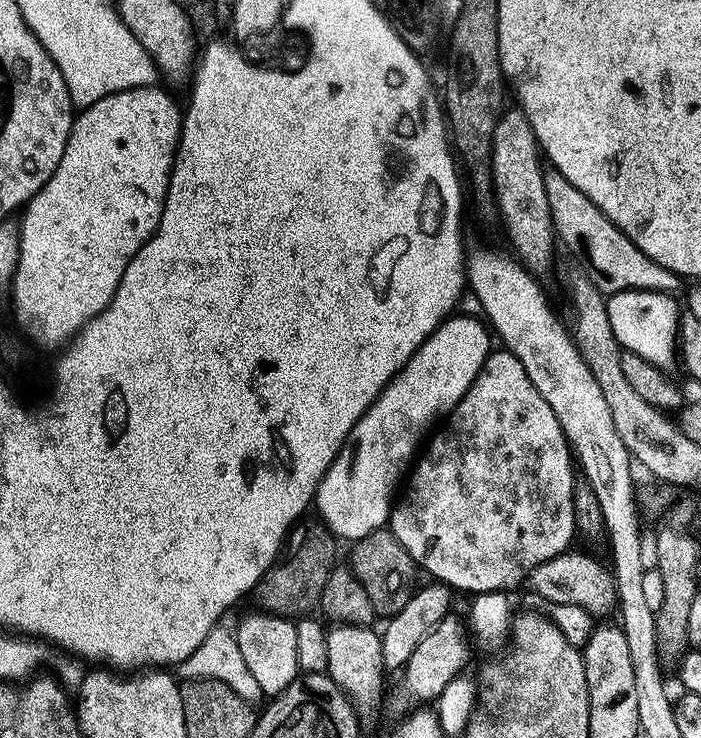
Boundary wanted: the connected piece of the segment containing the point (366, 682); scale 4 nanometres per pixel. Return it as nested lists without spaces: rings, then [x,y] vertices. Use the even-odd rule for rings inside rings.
[[[336,624],[328,628],[326,650],[328,651],[326,675],[348,695],[357,717],[374,715],[384,700],[384,679],[386,679],[380,632],[375,627],[363,624]]]

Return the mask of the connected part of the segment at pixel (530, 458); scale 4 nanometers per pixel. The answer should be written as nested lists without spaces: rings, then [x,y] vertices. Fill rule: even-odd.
[[[493,350],[488,353],[486,362],[480,373],[474,378],[470,390],[466,390],[466,394],[458,402],[458,406],[447,417],[444,426],[445,428],[436,437],[433,435],[427,441],[426,447],[419,453],[418,459],[411,469],[410,479],[407,481],[407,484],[409,483],[408,496],[402,497],[403,495],[401,495],[395,501],[390,513],[390,530],[394,534],[394,538],[398,538],[398,542],[402,542],[402,546],[406,546],[406,554],[410,554],[412,561],[423,571],[425,568],[432,575],[429,577],[433,581],[447,584],[457,593],[479,594],[504,592],[509,590],[508,588],[514,587],[515,584],[522,584],[535,568],[542,566],[542,562],[569,551],[571,544],[568,543],[571,542],[572,536],[577,535],[576,519],[574,518],[576,476],[574,471],[572,472],[574,456],[570,451],[568,439],[564,436],[563,428],[559,424],[558,418],[555,417],[554,410],[550,408],[550,403],[546,402],[545,398],[542,398],[542,394],[535,389],[533,382],[527,377],[526,370],[523,369],[522,362],[515,357],[514,353],[507,350]]]

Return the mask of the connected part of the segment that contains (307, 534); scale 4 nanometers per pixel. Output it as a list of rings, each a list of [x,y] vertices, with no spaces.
[[[319,519],[307,520],[297,523],[288,533],[276,561],[266,569],[264,576],[256,584],[254,597],[256,596],[257,609],[289,618],[304,618],[319,609],[326,578],[330,578],[330,574],[338,566],[338,540]]]

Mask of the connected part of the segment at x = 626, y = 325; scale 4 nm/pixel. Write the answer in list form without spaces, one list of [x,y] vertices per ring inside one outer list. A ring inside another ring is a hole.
[[[614,292],[607,297],[608,317],[610,326],[614,330],[614,338],[620,343],[625,352],[633,352],[646,362],[650,362],[659,368],[669,369],[669,364],[677,363],[678,360],[678,333],[680,330],[681,309],[676,309],[676,304],[667,292]]]

